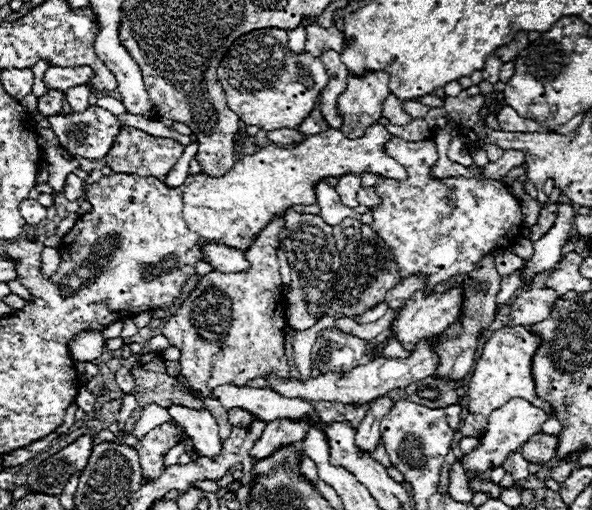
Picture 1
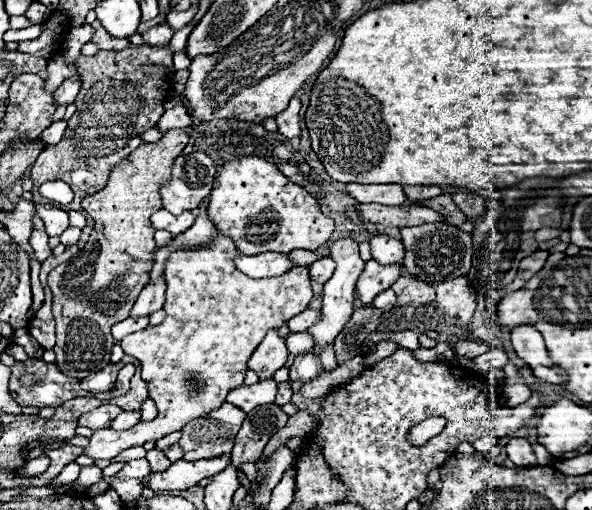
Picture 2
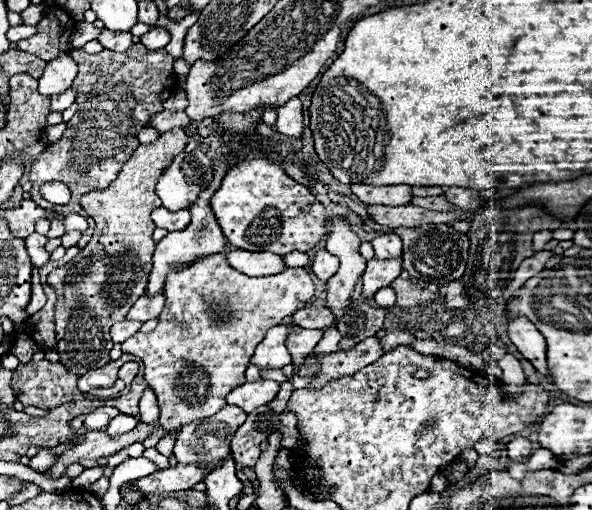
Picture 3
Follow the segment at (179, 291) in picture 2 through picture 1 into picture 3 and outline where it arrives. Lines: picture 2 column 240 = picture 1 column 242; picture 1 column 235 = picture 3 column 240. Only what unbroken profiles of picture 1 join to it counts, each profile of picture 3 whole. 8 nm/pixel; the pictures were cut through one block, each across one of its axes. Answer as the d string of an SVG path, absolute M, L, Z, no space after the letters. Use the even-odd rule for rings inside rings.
M216 254L198 260L188 268L172 272L172 276L168 276L168 284L164 286L164 296L166 306L158 318L156 330L150 334L138 332L130 336L126 342L122 342L122 350L142 358L148 386L158 398L160 426L178 430L192 420L214 416L226 406L226 394L246 382L244 372L260 340L264 340L272 326L306 306L306 302L314 296L314 282L304 268L288 268L274 276L250 278L236 272L224 260L224 254Z

